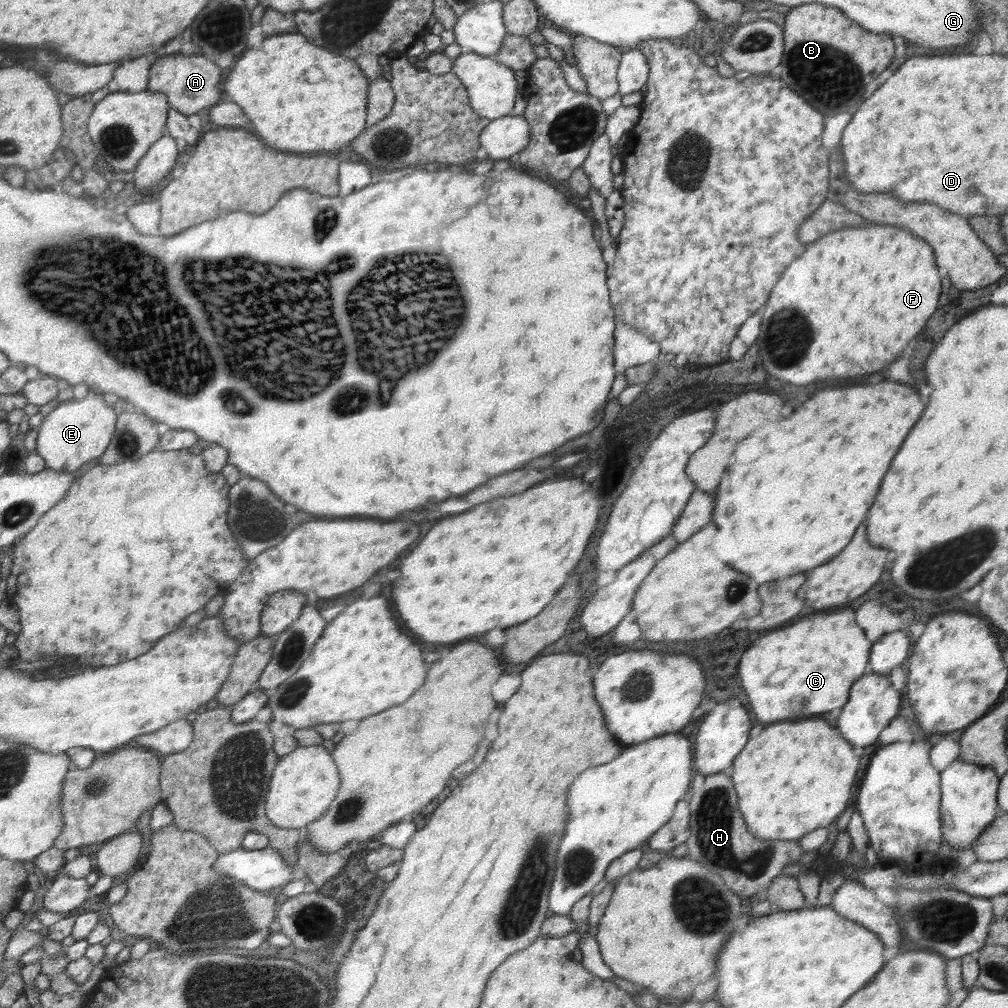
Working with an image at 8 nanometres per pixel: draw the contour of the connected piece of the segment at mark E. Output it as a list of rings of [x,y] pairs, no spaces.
[[[82,394],[72,398],[70,402],[62,402],[46,416],[43,425],[38,428],[36,450],[46,459],[50,469],[76,472],[84,468],[88,462],[104,456],[108,452],[116,436],[116,424],[119,423],[118,412],[108,406],[108,402],[100,394],[90,394],[82,400]]]

